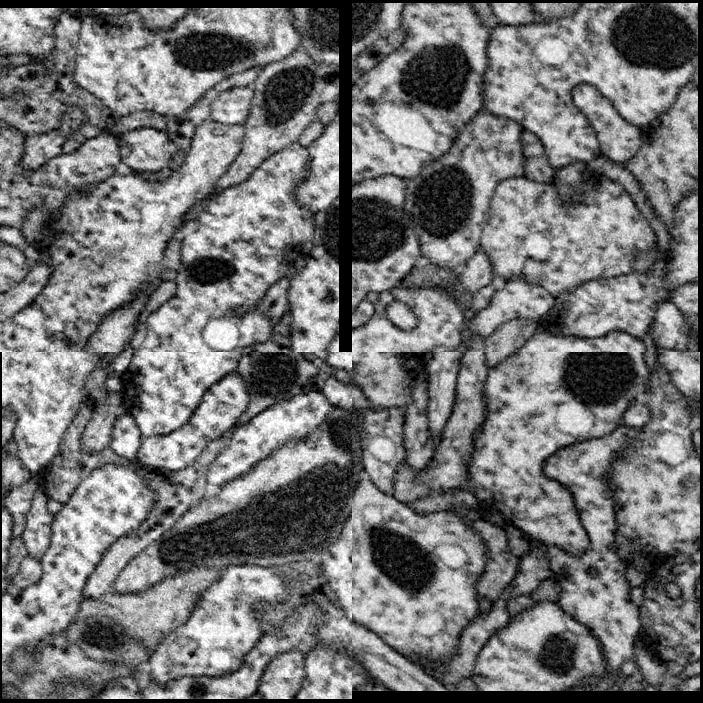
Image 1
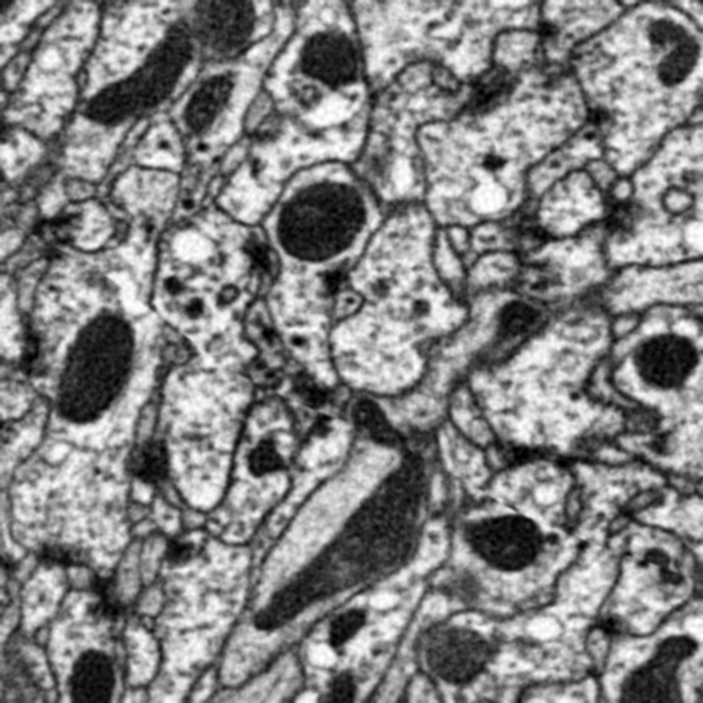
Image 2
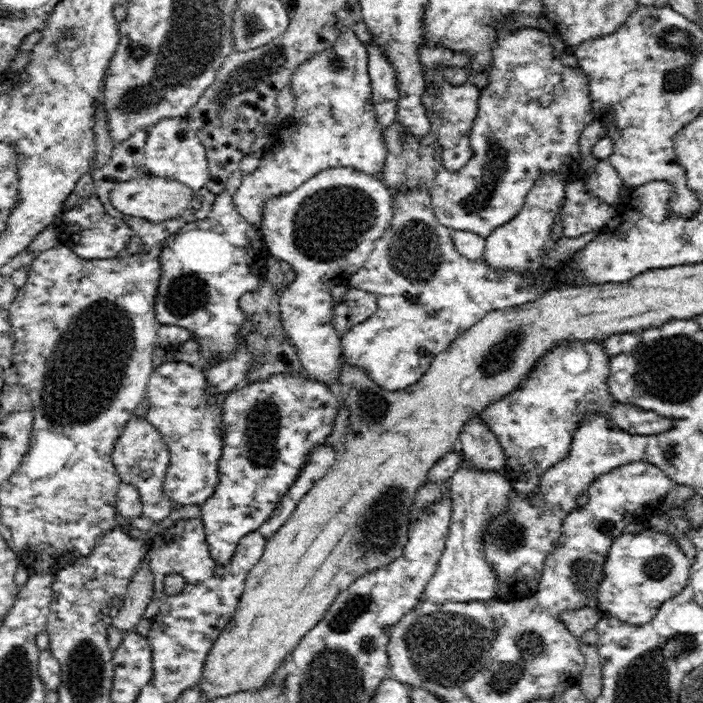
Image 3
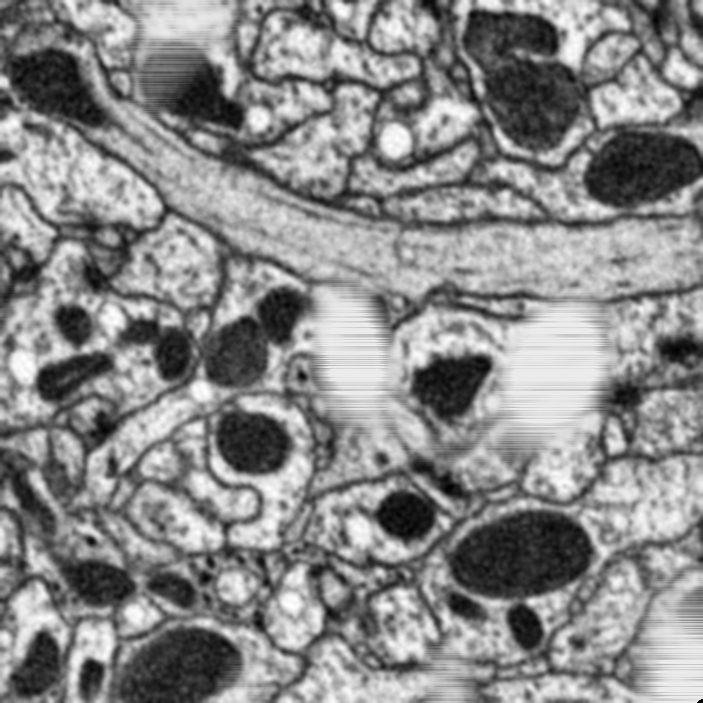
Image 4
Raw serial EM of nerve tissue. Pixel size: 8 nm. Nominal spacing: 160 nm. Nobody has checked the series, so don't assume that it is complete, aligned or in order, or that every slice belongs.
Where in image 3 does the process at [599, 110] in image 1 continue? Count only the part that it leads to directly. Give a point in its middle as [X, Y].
[529, 123]

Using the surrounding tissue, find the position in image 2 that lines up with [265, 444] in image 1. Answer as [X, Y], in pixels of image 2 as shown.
[314, 479]

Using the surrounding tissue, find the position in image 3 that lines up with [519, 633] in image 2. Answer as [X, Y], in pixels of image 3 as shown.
[511, 628]

